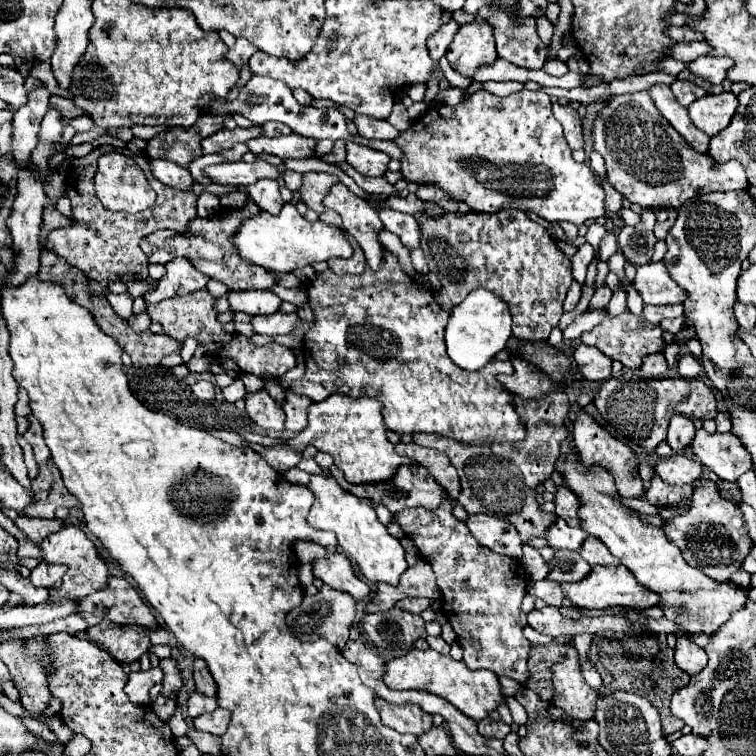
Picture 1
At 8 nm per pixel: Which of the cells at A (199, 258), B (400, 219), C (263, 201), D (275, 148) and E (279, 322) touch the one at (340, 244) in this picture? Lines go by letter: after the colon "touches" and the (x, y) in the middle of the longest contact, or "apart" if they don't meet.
A: touches (236, 248)
B: apart
C: touches (272, 213)
D: apart
E: apart

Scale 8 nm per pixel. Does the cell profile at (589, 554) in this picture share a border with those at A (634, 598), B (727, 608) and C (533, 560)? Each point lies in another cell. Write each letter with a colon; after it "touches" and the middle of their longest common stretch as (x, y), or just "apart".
A: touches (606, 564)
B: touches (606, 546)
C: apart

